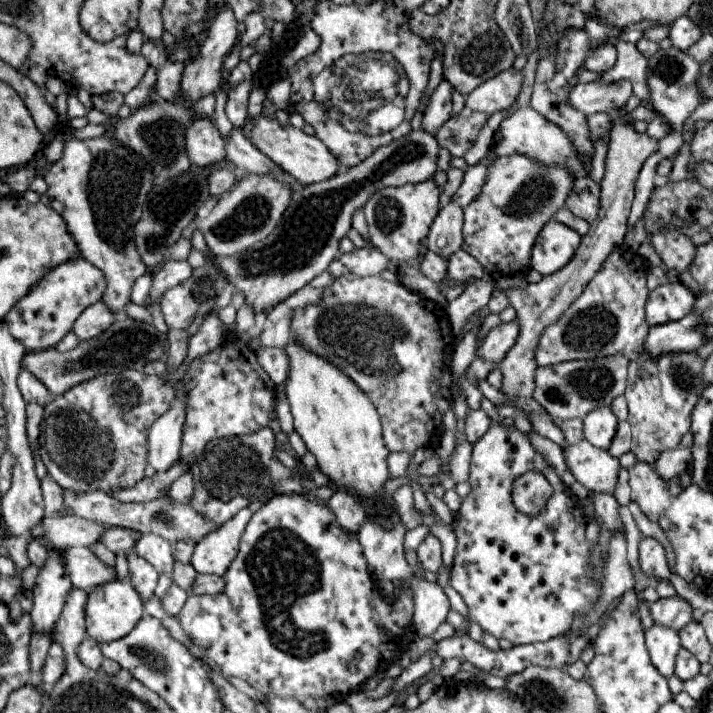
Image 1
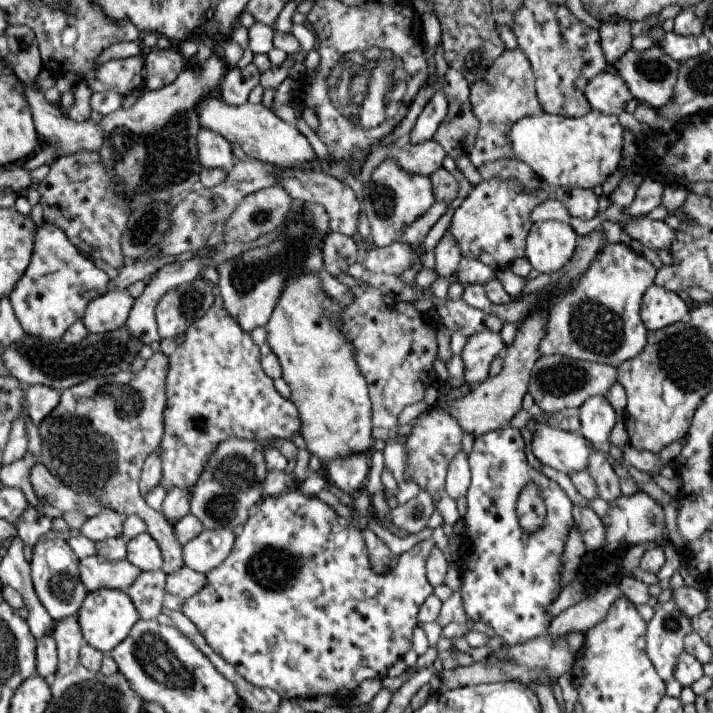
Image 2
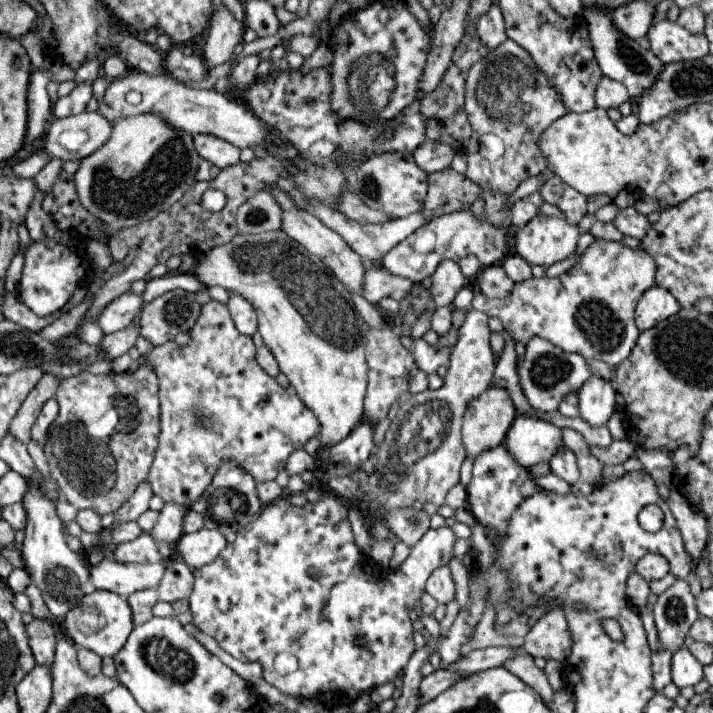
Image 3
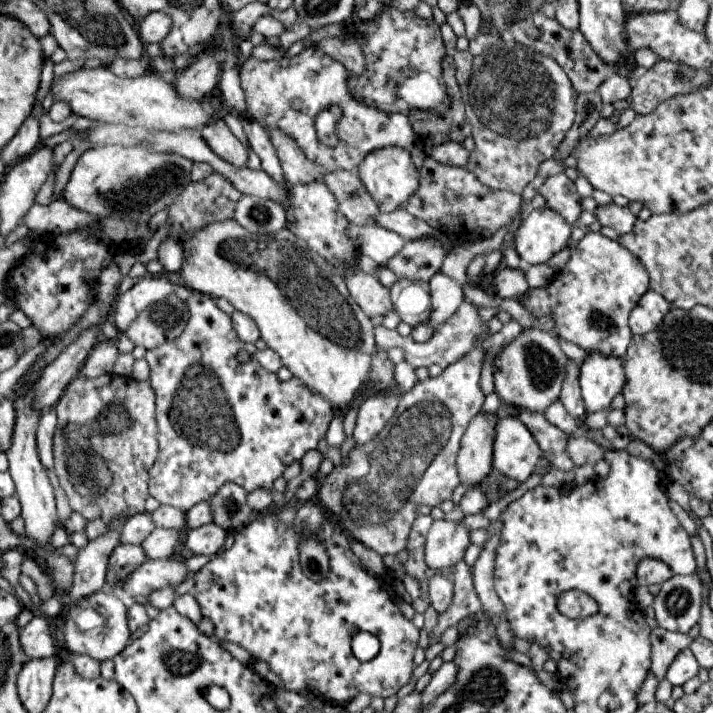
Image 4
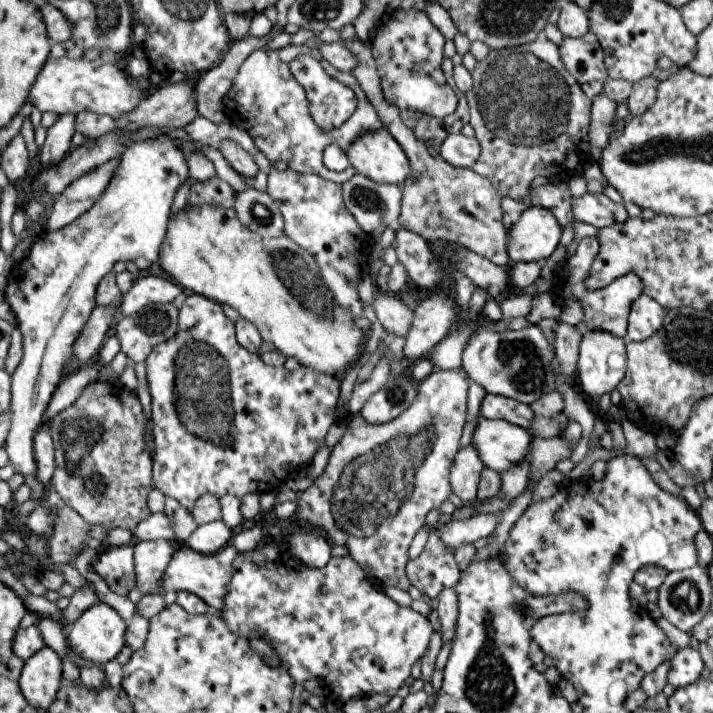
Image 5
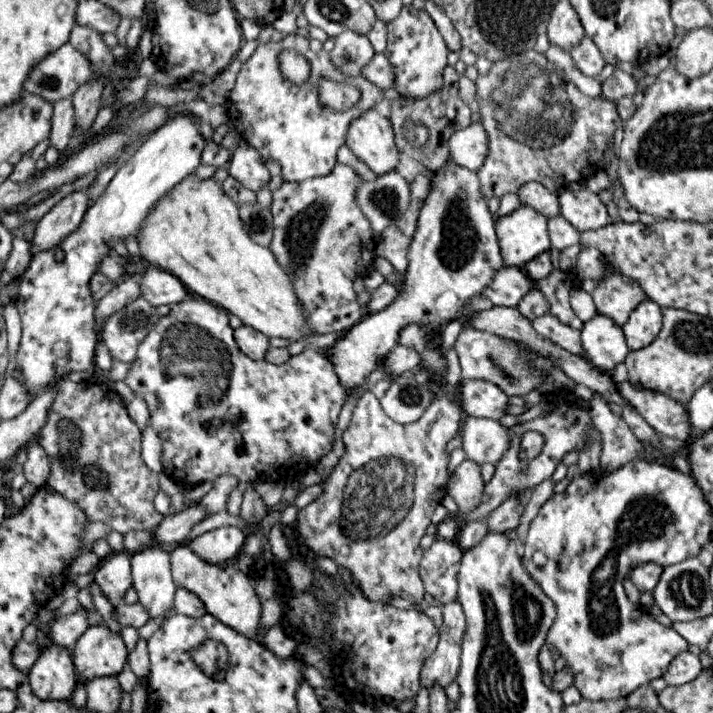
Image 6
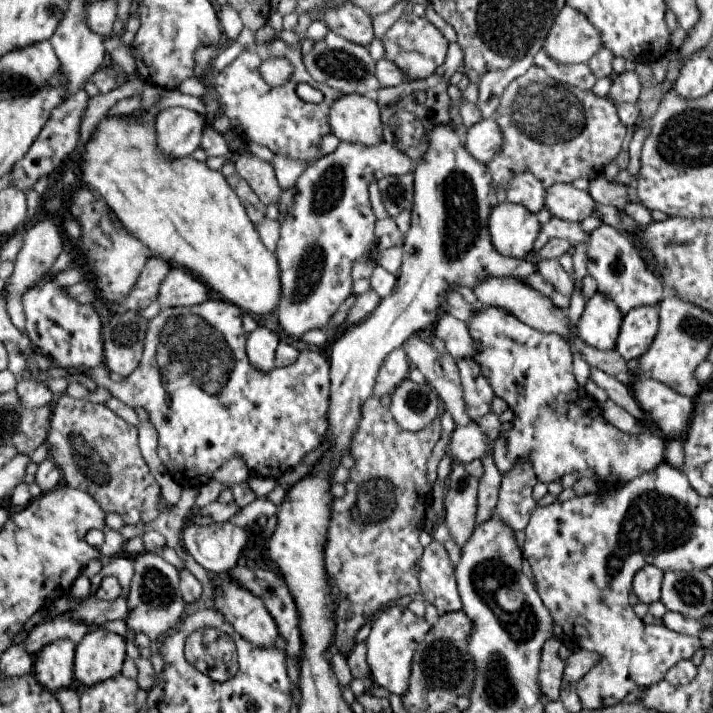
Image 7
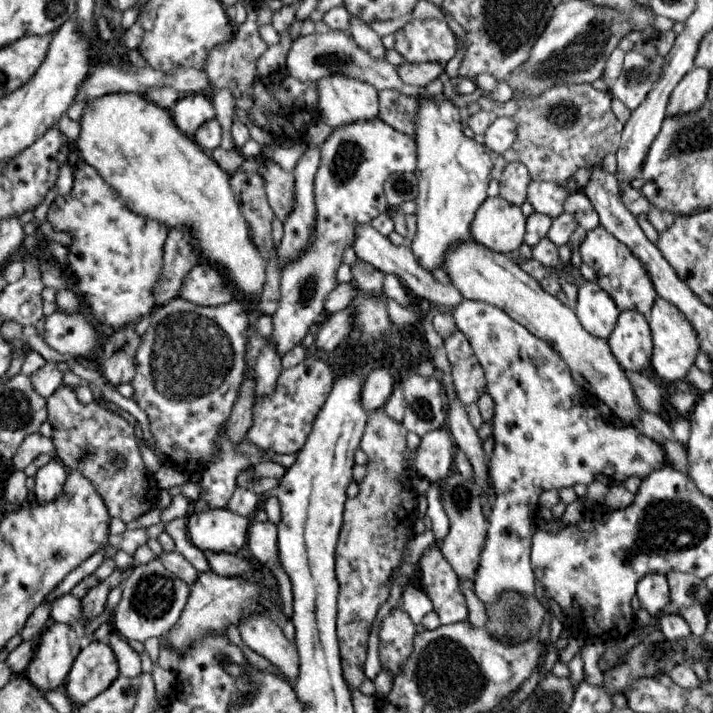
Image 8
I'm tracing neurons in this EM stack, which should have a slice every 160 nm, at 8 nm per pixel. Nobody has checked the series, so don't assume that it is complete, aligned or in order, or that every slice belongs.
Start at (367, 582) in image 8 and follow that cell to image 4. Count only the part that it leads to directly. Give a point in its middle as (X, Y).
(381, 487)

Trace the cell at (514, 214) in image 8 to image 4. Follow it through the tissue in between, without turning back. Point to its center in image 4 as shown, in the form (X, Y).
(543, 234)

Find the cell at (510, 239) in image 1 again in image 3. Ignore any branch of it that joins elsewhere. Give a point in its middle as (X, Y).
(451, 237)

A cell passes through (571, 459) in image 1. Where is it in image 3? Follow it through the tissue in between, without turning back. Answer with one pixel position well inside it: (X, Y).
(530, 441)

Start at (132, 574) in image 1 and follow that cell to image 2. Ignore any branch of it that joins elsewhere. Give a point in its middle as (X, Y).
(147, 593)

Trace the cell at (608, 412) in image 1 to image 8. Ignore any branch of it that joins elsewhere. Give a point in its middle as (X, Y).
(596, 311)

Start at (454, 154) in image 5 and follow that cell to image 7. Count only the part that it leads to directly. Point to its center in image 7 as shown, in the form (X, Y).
(483, 141)

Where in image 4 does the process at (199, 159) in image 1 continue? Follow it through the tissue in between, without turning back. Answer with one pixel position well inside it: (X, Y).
(226, 146)

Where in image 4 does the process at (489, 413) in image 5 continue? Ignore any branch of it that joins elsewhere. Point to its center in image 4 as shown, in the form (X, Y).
(552, 443)

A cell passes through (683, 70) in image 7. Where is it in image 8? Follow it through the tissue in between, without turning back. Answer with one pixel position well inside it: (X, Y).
(691, 93)

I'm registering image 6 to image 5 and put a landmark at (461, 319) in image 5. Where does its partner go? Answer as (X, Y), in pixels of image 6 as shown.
(465, 321)

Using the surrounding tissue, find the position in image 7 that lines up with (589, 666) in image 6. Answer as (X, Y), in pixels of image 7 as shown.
(590, 665)

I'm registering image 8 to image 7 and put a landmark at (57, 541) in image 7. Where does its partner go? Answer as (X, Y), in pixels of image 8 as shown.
(53, 539)

